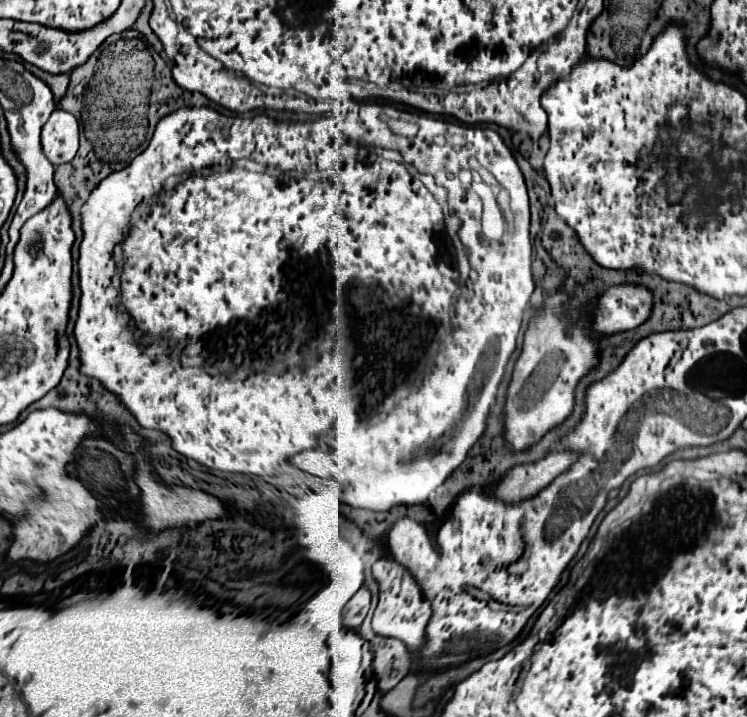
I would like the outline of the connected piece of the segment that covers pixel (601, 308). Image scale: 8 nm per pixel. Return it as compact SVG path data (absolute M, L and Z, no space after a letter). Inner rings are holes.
M611 286L595 306L595 328L605 334L641 326L653 310L653 294L645 286Z

